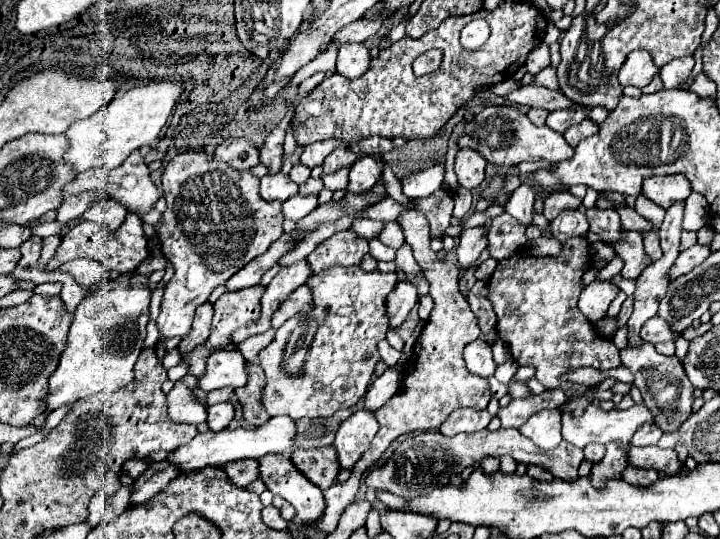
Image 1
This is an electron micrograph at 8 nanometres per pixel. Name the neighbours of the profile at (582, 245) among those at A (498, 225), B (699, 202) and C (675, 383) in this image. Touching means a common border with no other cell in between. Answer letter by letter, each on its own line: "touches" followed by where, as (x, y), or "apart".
A: touches (511, 255)
B: apart
C: touches (620, 358)

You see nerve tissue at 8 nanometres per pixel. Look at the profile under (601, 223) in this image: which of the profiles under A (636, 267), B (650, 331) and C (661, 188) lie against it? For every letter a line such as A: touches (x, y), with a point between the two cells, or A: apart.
A: touches (620, 240)
B: apart
C: apart

